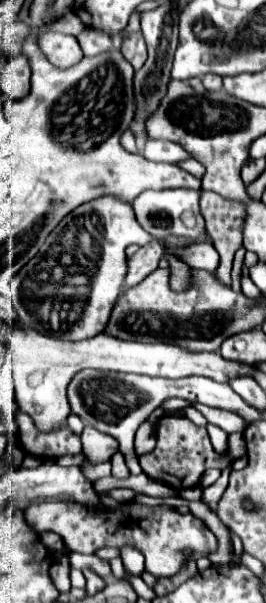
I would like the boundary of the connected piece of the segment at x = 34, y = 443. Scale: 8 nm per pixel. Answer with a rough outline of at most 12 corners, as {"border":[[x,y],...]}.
{"border":[[18,413],[20,443],[30,455],[56,459],[82,451],[68,427],[40,433]]}

